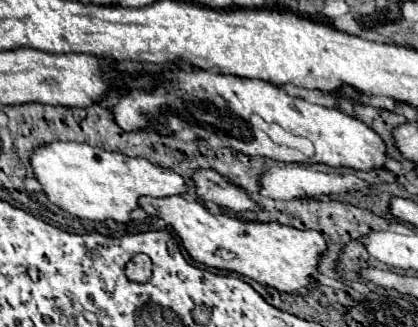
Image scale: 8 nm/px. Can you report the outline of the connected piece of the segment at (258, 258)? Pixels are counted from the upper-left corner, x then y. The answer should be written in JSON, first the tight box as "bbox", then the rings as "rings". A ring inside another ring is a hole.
{"bbox":[140,195,326,293],"rings":[[[180,195],[140,197],[140,209],[144,209],[150,217],[164,219],[182,239],[184,249],[196,263],[222,271],[236,271],[286,293],[296,293],[314,281],[312,273],[316,273],[318,259],[326,249],[324,237],[318,231],[296,229],[272,221],[242,221],[224,213],[210,213],[202,203],[188,201]]]}

